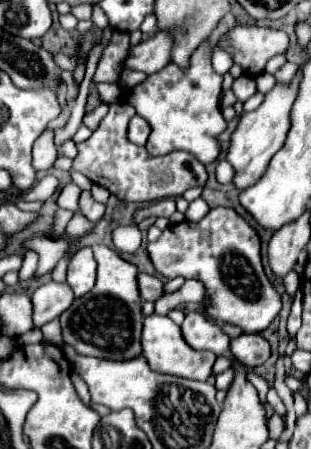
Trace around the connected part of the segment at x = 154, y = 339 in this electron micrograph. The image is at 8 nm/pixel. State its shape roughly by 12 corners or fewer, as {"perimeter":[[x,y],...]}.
{"perimeter":[[162,315],[144,319],[152,371],[206,381],[214,353],[192,349]]}

